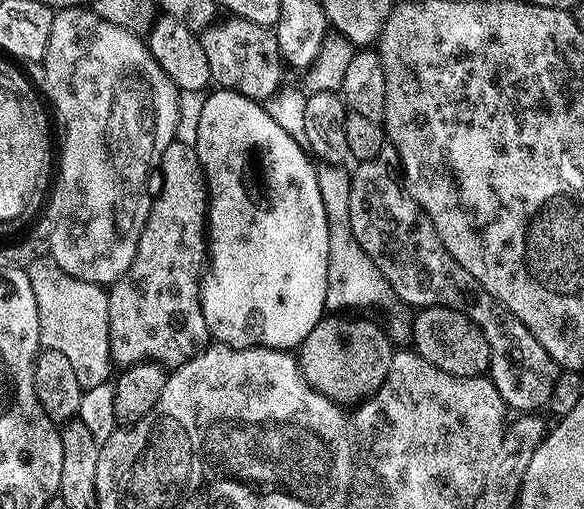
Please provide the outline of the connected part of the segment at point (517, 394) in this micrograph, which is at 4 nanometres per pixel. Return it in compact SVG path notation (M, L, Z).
M388 146L381 150L381 154L377 154L377 158L360 160L354 167L349 190L349 220L361 250L365 250L369 258L373 258L377 270L381 270L381 274L389 282L392 293L396 297L400 296L405 303L412 304L415 310L452 308L464 312L483 331L490 344L489 378L497 386L508 409L515 411L516 408L519 412L531 414L539 410L542 404L543 407L550 405L551 395L557 386L561 371L559 365L553 362L553 358L549 358L545 346L541 346L541 342L533 338L530 330L508 308L498 304L493 294L489 294L489 290L485 290L485 286L481 286L481 282L477 282L477 278L473 278L473 274L469 274L469 270L465 270L465 266L461 266L461 262L457 262L453 254L449 254L445 242L437 234L423 207L407 192L407 185L403 183L401 158L397 150Z

